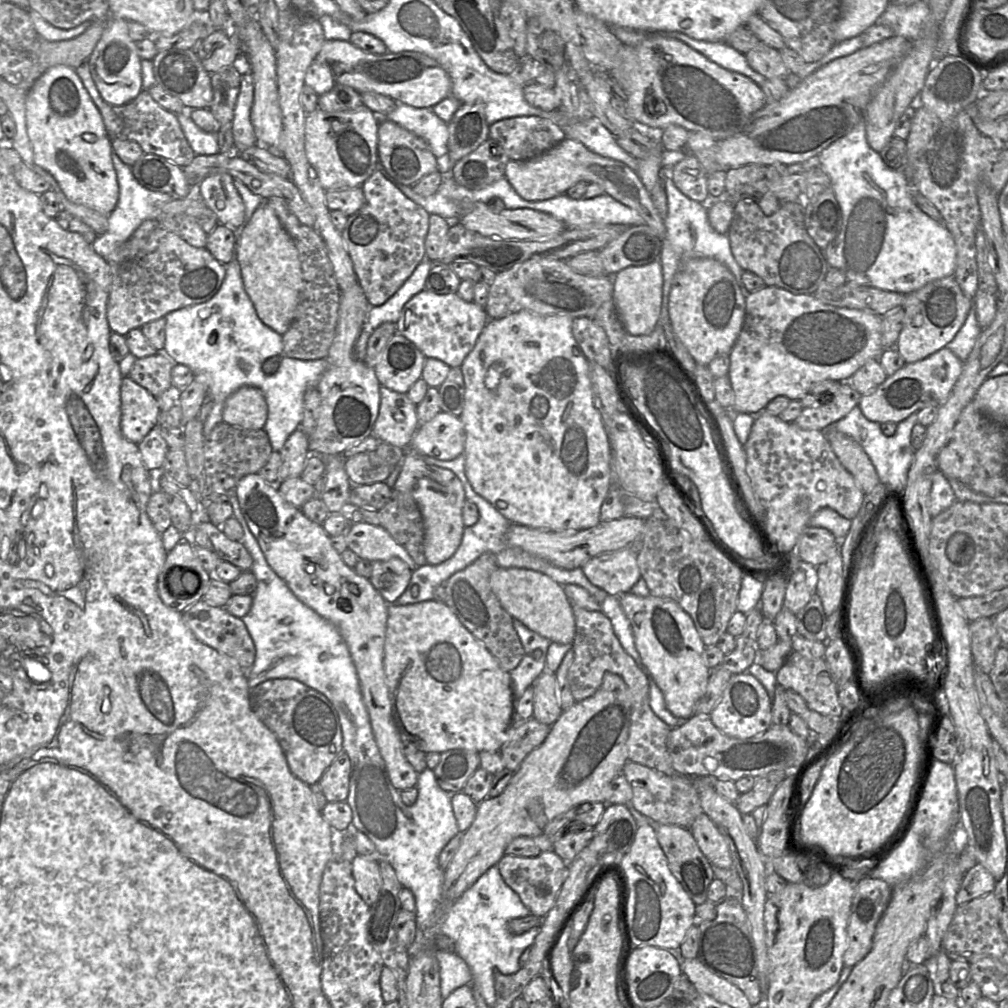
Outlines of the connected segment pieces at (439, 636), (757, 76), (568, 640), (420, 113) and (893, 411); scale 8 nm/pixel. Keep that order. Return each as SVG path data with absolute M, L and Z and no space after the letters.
M430 600L388 606L384 672L392 715L401 736L424 753L441 754L453 749L499 752L521 722L517 714L519 699L510 672L500 666L444 602Z
M655 32L647 34L660 34L669 38L680 40L722 68L742 74L753 80L761 87L766 80L763 75L755 71L749 65L744 54L735 50L727 42L709 42L697 40L679 32Z
M502 567L491 574L489 583L501 606L513 619L552 643L572 645L576 624L571 603L564 593L563 586L534 570Z
M397 103L392 112L378 117L378 125L382 120L390 120L423 138L437 158L438 171L444 176L450 175L454 163L447 155L447 123L441 120L432 108L416 108Z
M947 347L925 359L905 365L872 392L862 395L858 404L863 415L878 424L895 423L929 405L944 403L962 372L963 362Z

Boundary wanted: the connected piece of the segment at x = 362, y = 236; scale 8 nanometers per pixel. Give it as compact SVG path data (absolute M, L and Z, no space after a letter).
M378 170L365 180L361 188L365 203L347 217L341 237L368 303L380 306L426 259L424 243L430 214L407 198L390 178L385 178Z

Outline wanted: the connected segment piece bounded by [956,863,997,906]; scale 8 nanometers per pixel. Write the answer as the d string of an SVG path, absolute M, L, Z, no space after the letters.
M980 863L968 870L956 894L957 905L965 904L977 897L993 892L997 881Z

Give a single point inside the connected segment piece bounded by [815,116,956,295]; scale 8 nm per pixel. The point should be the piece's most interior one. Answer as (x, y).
(885, 241)

